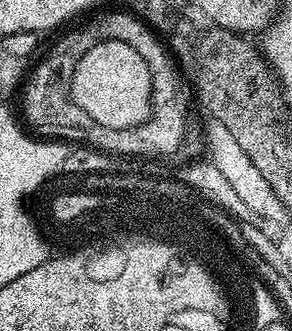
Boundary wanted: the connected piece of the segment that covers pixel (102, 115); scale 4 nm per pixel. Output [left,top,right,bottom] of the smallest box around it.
[74,44,152,125]

